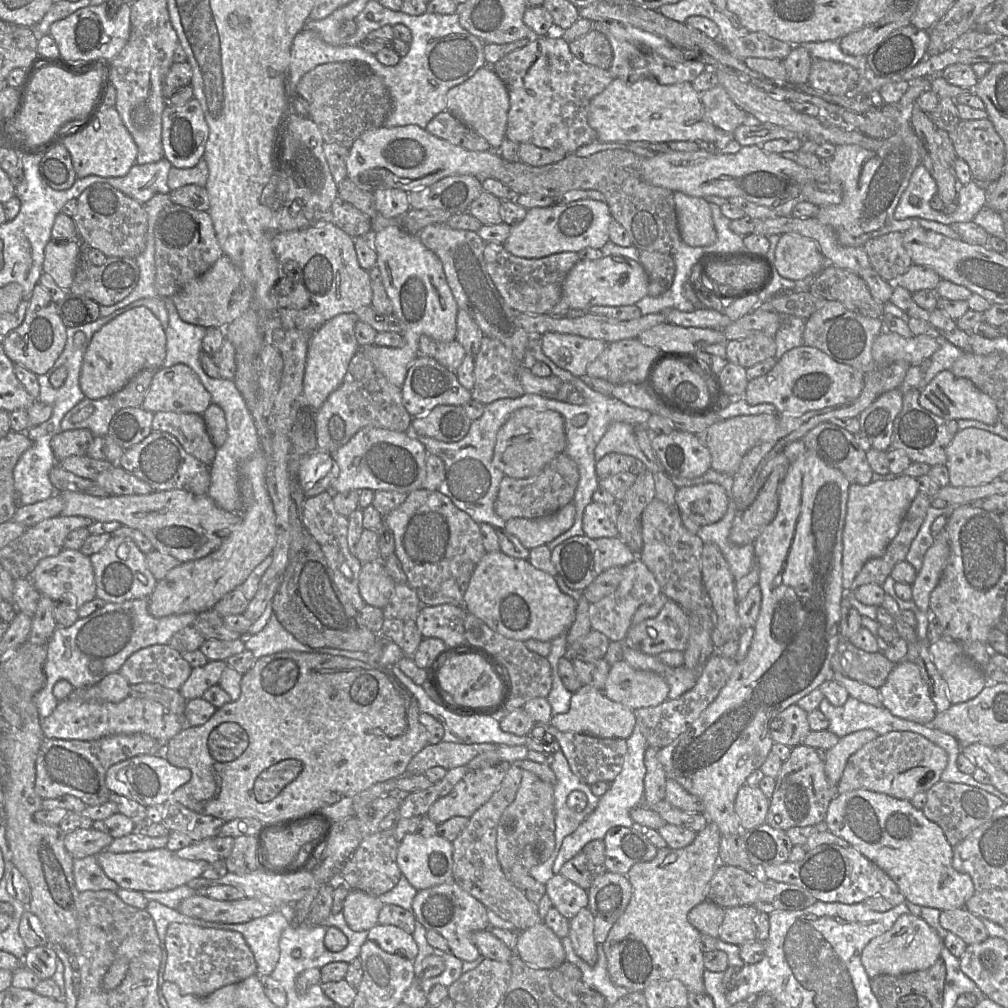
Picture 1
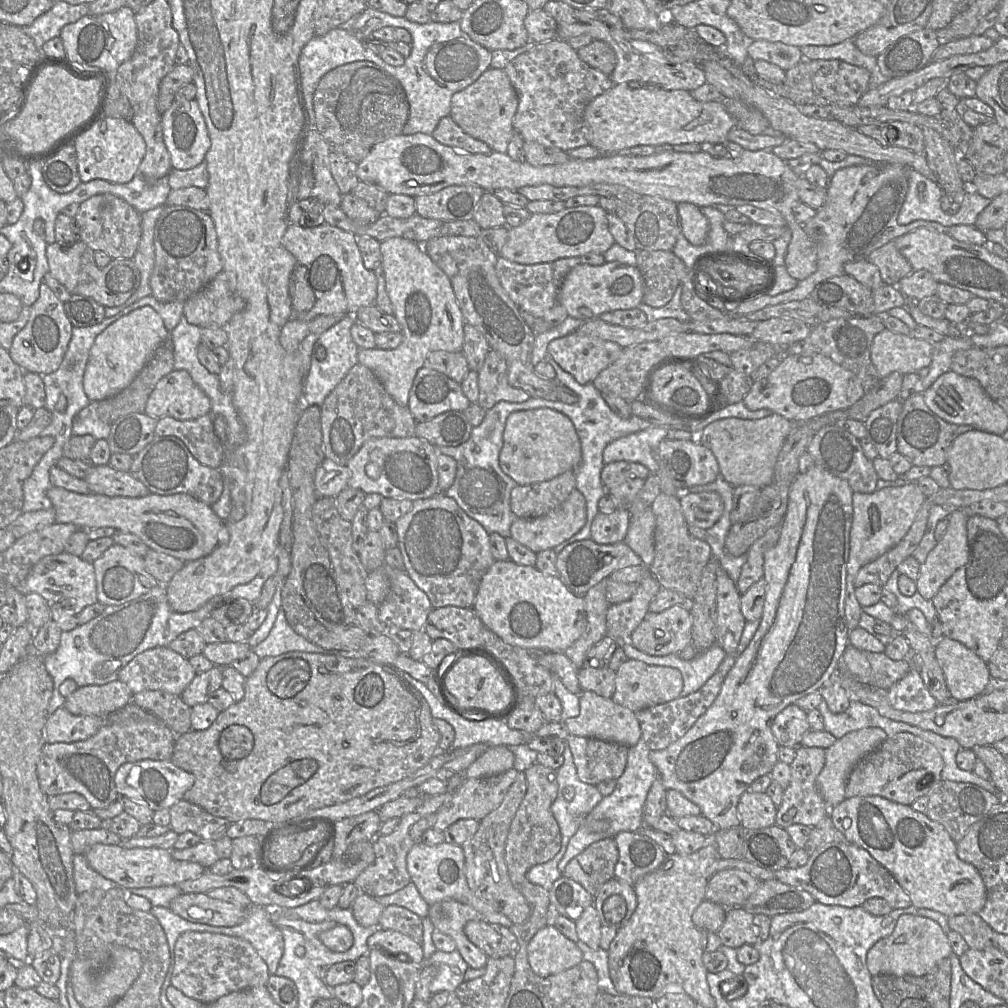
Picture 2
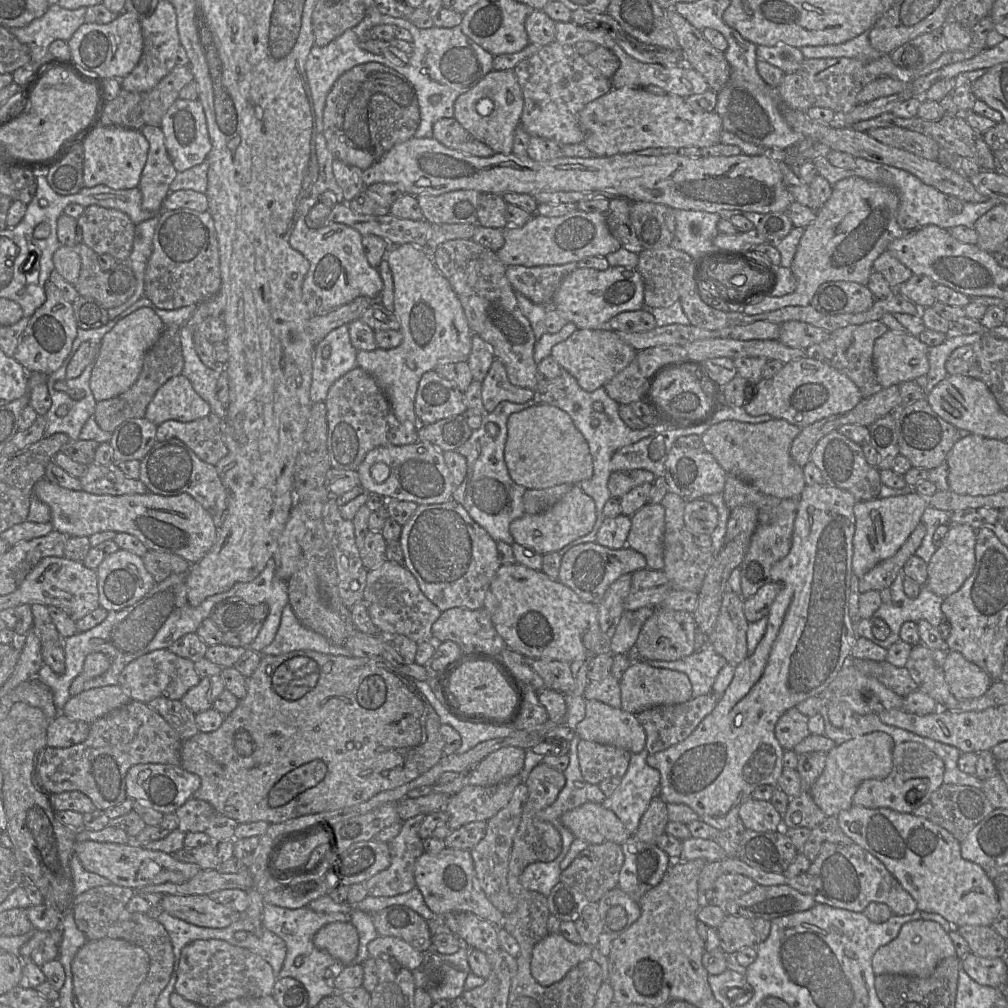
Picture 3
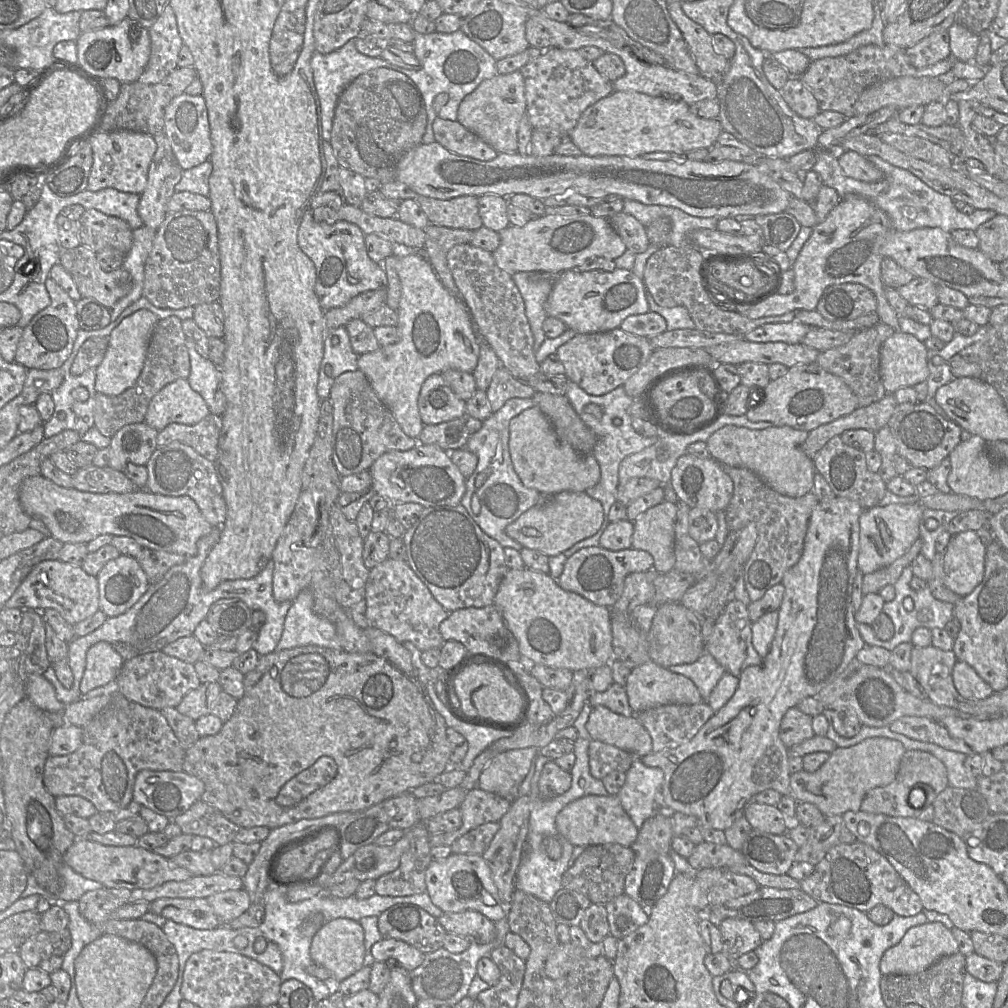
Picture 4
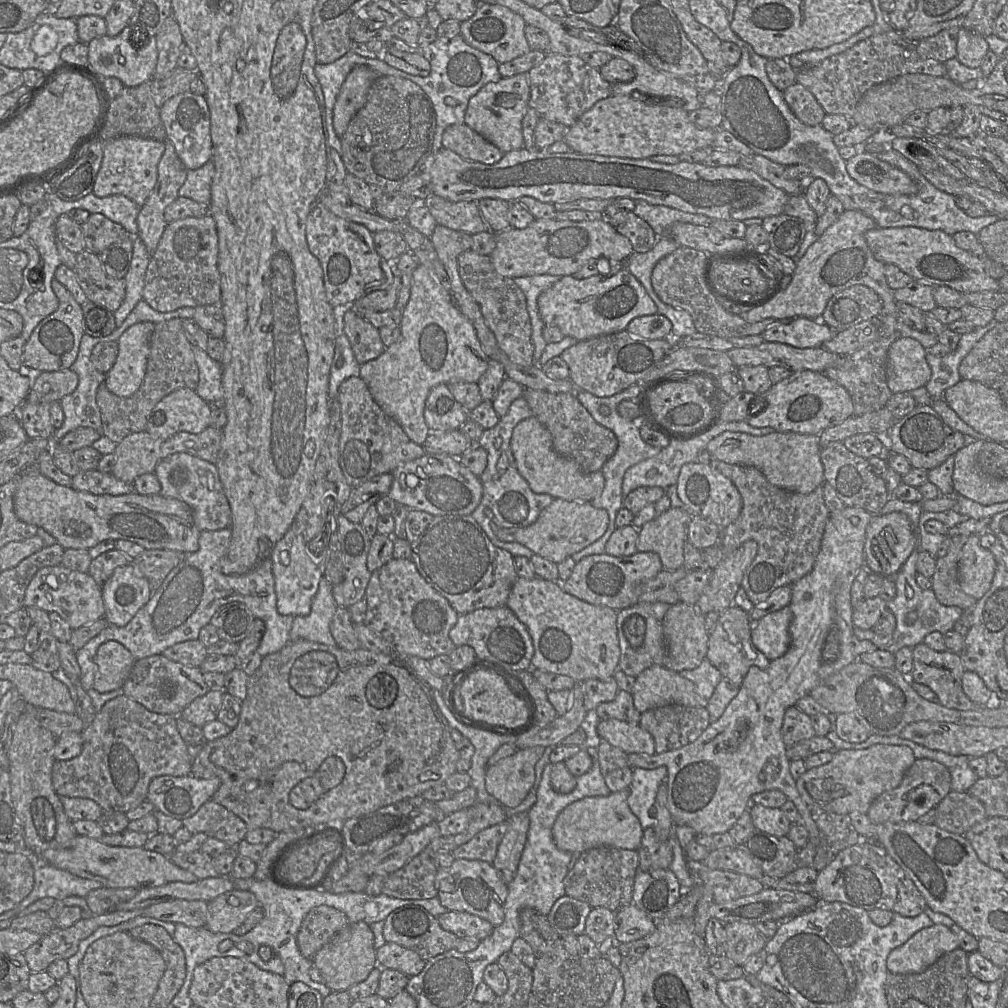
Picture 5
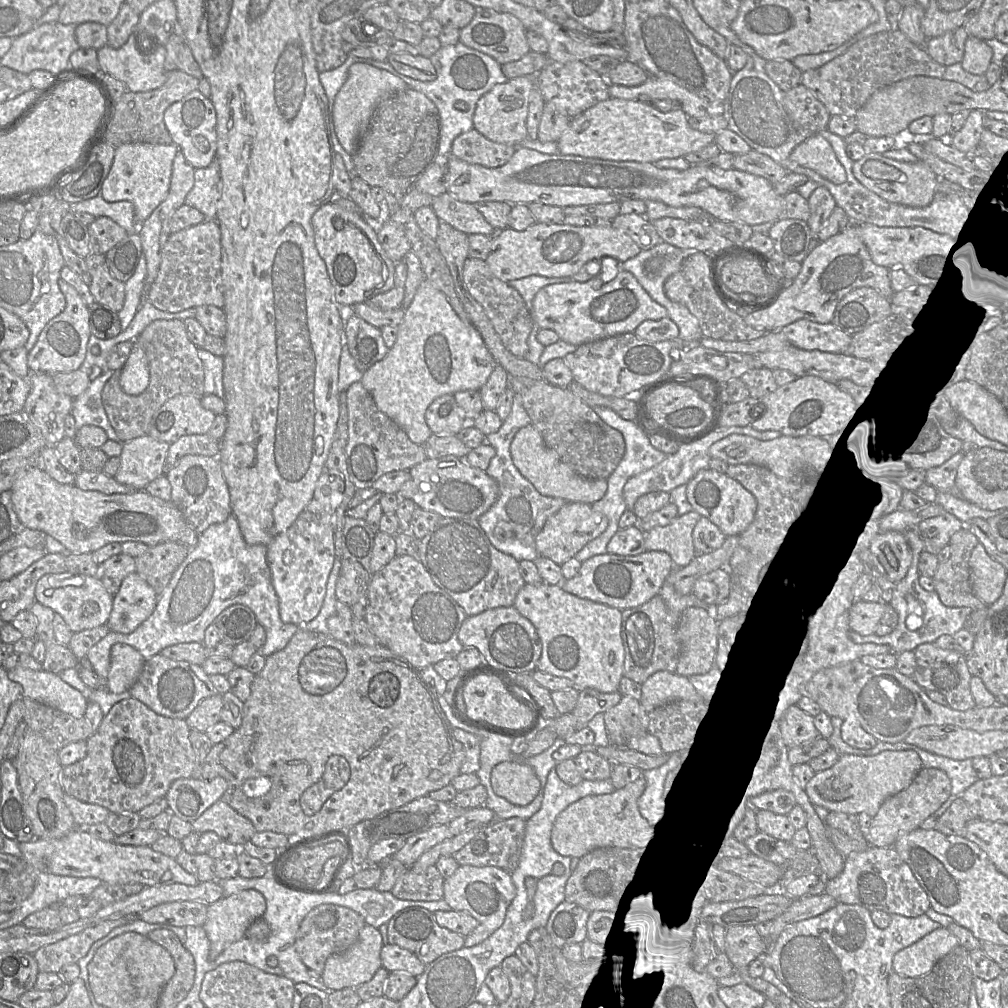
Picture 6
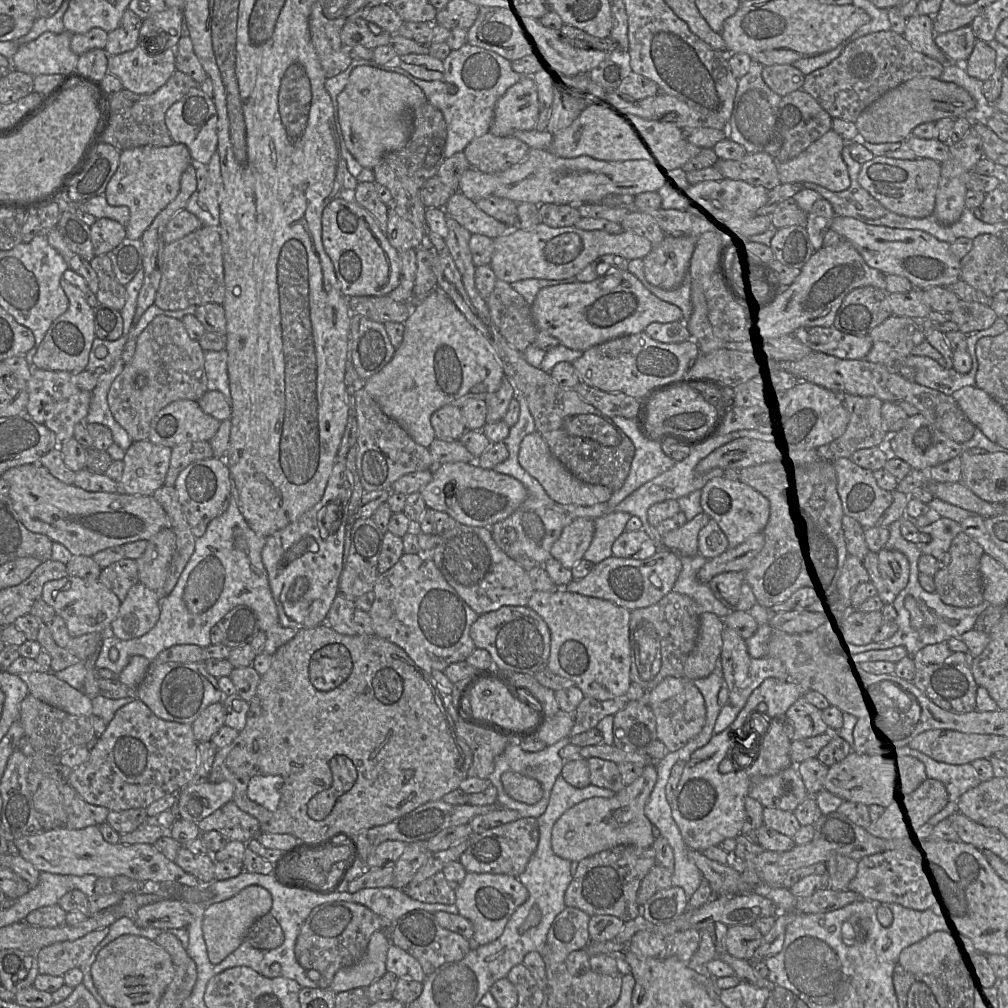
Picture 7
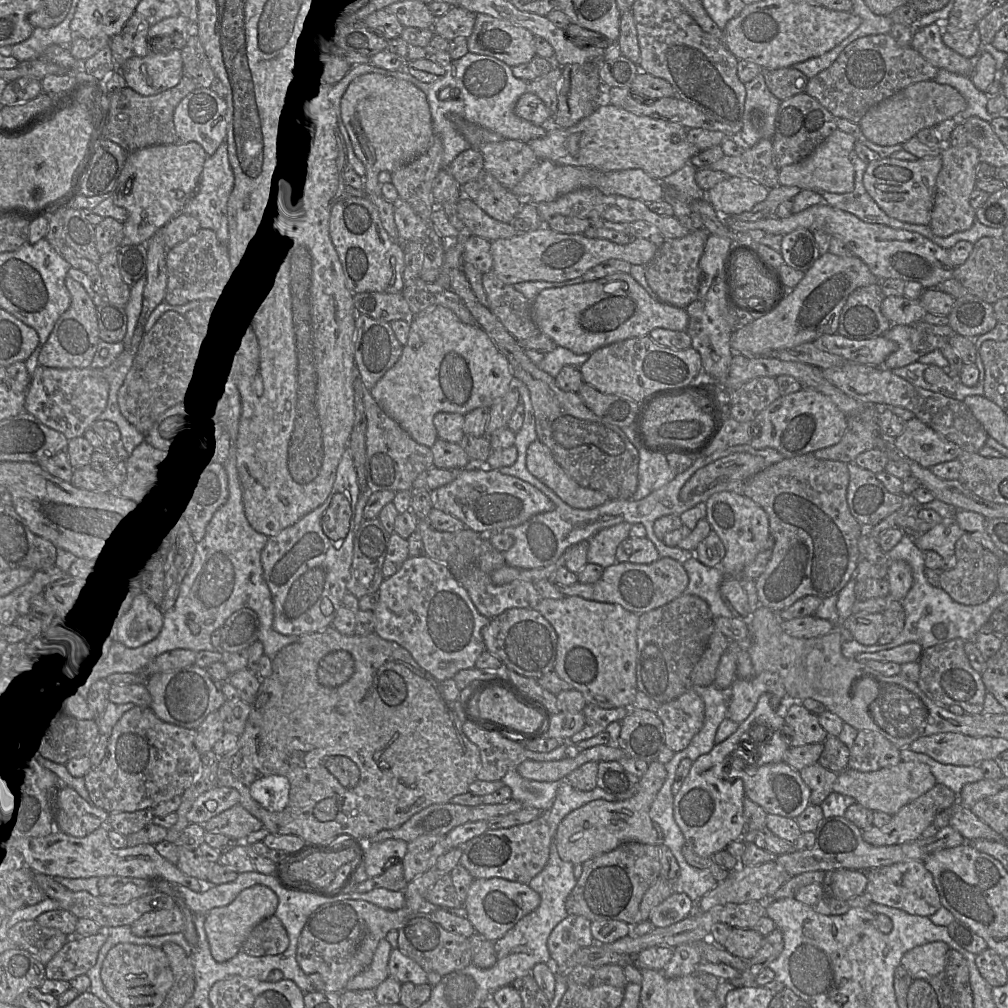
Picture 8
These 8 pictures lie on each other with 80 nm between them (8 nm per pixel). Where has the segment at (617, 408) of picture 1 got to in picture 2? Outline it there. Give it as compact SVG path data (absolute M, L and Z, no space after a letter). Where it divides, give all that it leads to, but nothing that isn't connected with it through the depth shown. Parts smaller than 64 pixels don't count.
M549 354L543 361L548 362L554 368L556 372L555 380L573 390L579 398L577 403L567 404L561 401L530 397L523 404L524 410L551 408L563 413L572 421L580 440L581 461L572 471L576 478L575 488L583 494L586 501L586 523L579 532L553 548L558 554L564 547L577 540L588 540L591 538L591 524L596 514L599 513L598 502L600 498L607 493L606 487L601 481L601 471L605 465L603 461L603 451L606 446L618 438L645 430L651 427L652 424L648 420L635 415L628 418L621 417L608 406L601 392L593 383L581 384L577 382L577 380L571 374L563 370Z

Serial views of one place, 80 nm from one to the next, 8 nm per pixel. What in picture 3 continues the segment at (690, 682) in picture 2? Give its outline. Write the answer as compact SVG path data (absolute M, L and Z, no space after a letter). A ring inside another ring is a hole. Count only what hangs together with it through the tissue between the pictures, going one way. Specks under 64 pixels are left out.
M646 607L625 610L610 642L610 650L614 655L635 650L640 631L652 613L653 610ZM712 646L674 661L644 660L651 666L685 673L692 684L693 698L712 692L719 671L727 664Z

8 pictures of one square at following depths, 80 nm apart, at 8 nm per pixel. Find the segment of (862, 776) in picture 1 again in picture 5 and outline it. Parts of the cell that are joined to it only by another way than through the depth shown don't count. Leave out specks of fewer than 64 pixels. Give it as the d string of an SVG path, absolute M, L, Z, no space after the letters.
M927 758L916 759L898 787L882 793L872 802L867 816L874 824L917 821L930 809L936 808L950 791L951 775L946 766Z

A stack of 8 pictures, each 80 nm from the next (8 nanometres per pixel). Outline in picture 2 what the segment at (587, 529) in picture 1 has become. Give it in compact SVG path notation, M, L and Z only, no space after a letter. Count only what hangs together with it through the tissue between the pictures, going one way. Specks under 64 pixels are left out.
M620 506L611 513L599 511L591 524L591 540L599 544L623 542L627 535L631 516L627 508Z

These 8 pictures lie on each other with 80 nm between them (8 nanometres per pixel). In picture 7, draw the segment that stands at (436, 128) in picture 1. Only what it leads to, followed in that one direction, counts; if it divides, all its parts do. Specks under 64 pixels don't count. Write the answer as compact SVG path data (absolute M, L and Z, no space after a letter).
M487 133L473 139L463 150L471 167L483 173L497 173L519 163L530 151L521 140Z

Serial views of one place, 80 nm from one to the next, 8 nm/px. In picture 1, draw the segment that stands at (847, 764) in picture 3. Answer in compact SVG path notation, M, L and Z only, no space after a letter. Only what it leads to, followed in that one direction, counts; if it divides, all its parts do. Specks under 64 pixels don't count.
M870 729L859 730L840 738L835 746L825 751L824 770L829 783L837 786L849 757L878 736Z

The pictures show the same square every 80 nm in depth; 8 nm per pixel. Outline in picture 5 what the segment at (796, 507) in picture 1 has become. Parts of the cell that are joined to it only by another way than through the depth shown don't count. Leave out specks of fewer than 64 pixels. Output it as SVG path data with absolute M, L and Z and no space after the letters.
M850 506L830 513L813 569L791 585L792 596L789 607L793 618L789 626L789 649L782 657L770 661L766 668L750 667L738 694L717 721L711 722L697 740L677 750L653 755L628 754L628 764L632 768L651 770L660 766L667 767L667 805L676 825L688 826L696 834L708 836L728 832L740 816L749 809L752 795L778 790L796 806L799 823L806 828L808 840L820 836L816 817L813 817L802 800L795 779L790 773L790 760L786 754L787 747L783 742L781 730L788 707L794 706L800 698L809 695L825 679L858 660L862 653L878 649L871 641L856 637L851 605L852 585L859 570L865 567L866 528L871 518L872 514L868 511Z

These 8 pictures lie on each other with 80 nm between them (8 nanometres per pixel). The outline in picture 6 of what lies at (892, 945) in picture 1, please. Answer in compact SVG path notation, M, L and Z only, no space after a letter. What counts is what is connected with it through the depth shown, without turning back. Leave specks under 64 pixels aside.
M940 927L893 957L893 970L900 976L918 977L927 974L934 965L959 945L947 927Z

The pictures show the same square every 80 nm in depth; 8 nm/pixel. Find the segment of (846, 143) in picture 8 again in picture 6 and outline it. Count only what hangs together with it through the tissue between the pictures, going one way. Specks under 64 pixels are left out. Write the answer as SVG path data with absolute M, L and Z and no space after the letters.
M814 134L799 144L790 154L790 160L814 170L834 184L846 181L846 171L837 159L831 144L820 134Z

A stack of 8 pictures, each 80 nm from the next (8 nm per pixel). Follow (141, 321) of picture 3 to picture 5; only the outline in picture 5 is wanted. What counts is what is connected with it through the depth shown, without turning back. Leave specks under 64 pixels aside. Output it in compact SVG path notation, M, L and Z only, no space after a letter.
M152 322L135 323L117 340L117 358L104 380L107 388L117 396L131 396L141 386L147 369L154 326Z

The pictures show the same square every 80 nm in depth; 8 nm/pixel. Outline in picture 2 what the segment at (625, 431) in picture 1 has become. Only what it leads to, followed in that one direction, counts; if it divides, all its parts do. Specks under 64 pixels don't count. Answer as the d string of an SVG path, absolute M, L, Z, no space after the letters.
M651 426L645 430L618 438L609 443L603 451L604 464L615 461L636 462L652 473L658 470L658 446L667 439L668 428Z

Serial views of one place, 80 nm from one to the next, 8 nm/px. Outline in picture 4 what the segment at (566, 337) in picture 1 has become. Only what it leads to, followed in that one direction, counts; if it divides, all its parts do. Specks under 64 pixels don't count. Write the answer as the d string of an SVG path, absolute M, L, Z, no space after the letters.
M620 328L597 333L577 333L561 345L556 355L564 365L566 377L593 396L606 394L622 386L649 359L654 351L649 339Z

